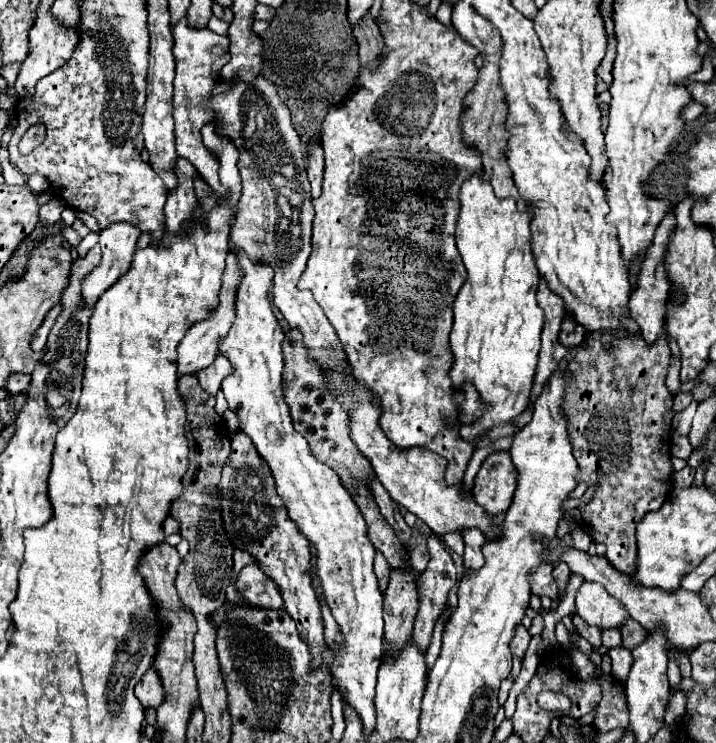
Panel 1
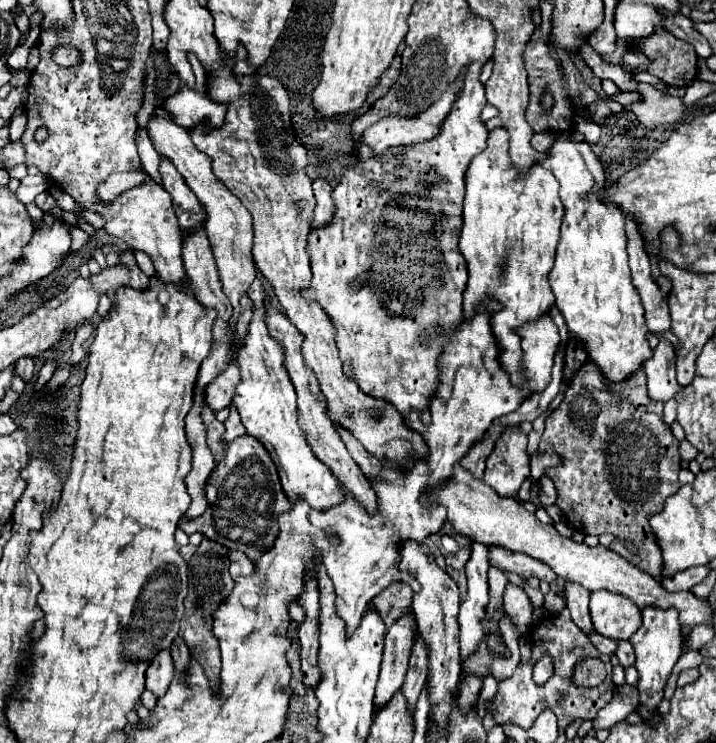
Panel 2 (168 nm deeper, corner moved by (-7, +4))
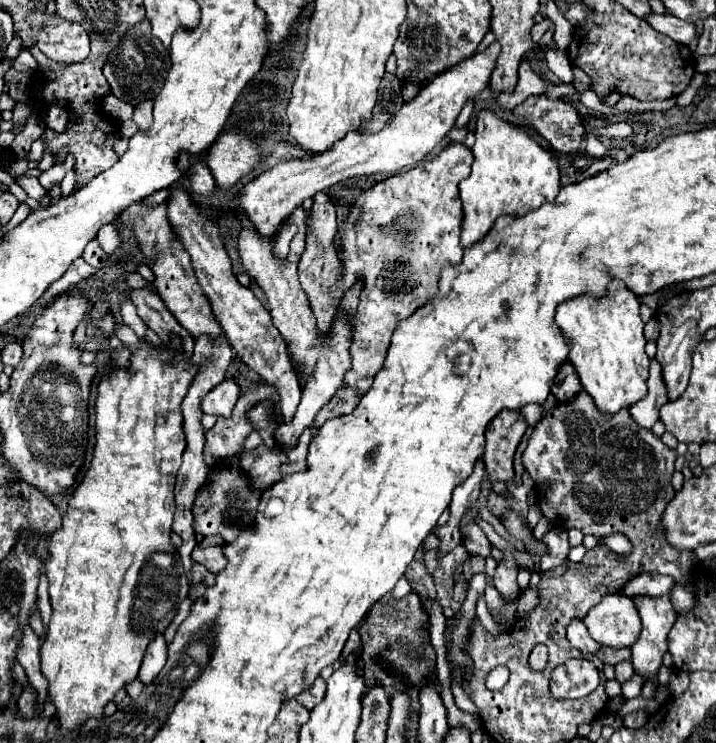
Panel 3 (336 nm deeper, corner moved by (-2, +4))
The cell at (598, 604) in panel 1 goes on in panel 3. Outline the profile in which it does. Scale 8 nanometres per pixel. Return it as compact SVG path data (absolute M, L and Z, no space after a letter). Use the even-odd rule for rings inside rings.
M623 592L605 596L583 618L593 640L609 648L631 648L641 632L641 620L631 598Z

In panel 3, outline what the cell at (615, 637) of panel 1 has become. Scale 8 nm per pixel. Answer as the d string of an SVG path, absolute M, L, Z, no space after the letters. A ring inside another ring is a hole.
M623 662L623 664L617 664L617 666L615 666L615 680L623 684L623 682L627 682L627 680L633 676L633 672L635 672L635 670L633 670L631 662Z

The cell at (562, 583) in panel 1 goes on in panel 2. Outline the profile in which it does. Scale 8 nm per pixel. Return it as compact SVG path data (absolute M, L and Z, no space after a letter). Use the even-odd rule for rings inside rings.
M566 582L564 596L566 596L566 606L572 614L572 620L588 634L592 630L592 620L590 620L590 612L588 612L590 592L586 592L586 588L582 588L582 584Z

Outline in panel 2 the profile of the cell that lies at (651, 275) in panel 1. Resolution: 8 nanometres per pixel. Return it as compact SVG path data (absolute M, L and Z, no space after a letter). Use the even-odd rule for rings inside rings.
M658 336L658 346L652 350L652 358L648 358L644 362L644 370L648 376L648 396L652 400L660 400L660 402L668 402L670 398L674 398L682 386L676 380L676 354L672 344Z

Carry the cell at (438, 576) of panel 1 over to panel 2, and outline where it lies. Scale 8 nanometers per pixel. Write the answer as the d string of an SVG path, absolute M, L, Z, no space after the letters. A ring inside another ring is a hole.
M418 636L416 642L414 642L414 648L412 648L412 656L410 656L410 668L408 668L404 686L402 686L402 692L404 692L404 696L408 700L410 712L414 712L416 700L420 696L420 690L424 688L424 682L426 682L426 672L428 672L426 662L428 662L426 642Z

